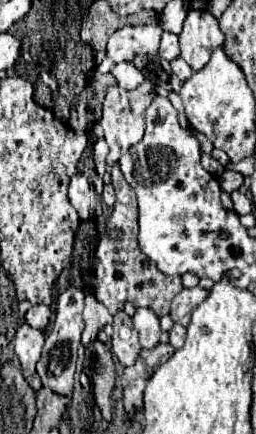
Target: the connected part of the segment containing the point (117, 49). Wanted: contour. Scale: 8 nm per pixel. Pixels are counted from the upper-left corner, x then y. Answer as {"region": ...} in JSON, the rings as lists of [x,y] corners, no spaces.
{"region":[[[126,25],[122,29],[116,29],[108,37],[108,47],[106,47],[106,59],[98,65],[98,71],[110,73],[110,69],[116,63],[122,61],[134,61],[138,55],[150,55],[158,53],[162,37],[162,27],[160,25]]]}

